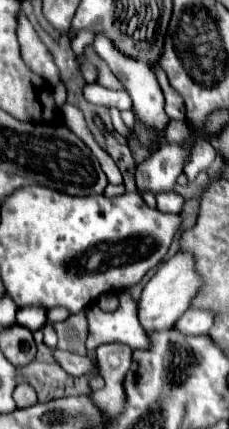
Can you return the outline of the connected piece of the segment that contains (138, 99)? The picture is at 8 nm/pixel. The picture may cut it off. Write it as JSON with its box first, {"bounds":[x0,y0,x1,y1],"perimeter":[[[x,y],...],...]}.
{"bounds":[93,33,169,133],"perimeter":[[[97,33],[97,35],[95,35],[95,43],[93,43],[93,45],[95,45],[97,53],[107,61],[107,65],[111,67],[111,71],[125,83],[125,89],[127,89],[127,93],[129,93],[131,99],[133,99],[133,107],[135,107],[137,115],[141,115],[141,119],[143,119],[147,125],[153,125],[153,127],[157,127],[159,133],[163,133],[163,129],[165,129],[169,117],[167,117],[165,111],[163,111],[163,105],[165,105],[163,91],[161,91],[161,87],[159,87],[159,83],[157,83],[155,73],[149,69],[149,65],[141,65],[137,59],[131,59],[129,55],[125,57],[123,51],[115,49],[113,43],[107,41],[107,37],[105,37],[103,33]]]}

